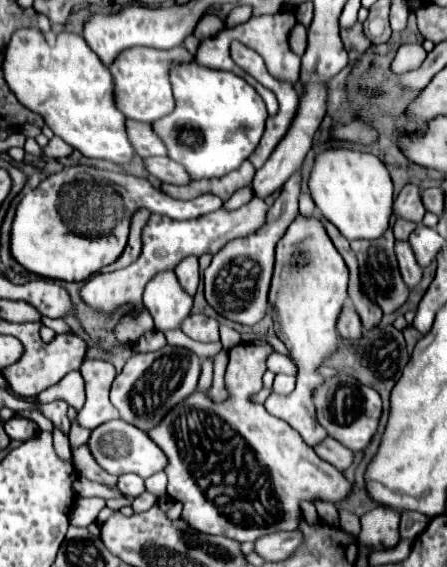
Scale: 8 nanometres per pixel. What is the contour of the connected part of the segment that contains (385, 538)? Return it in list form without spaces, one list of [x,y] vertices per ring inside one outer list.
[[[377,506],[361,518],[359,540],[375,550],[391,548],[399,542],[399,512],[387,506]]]

